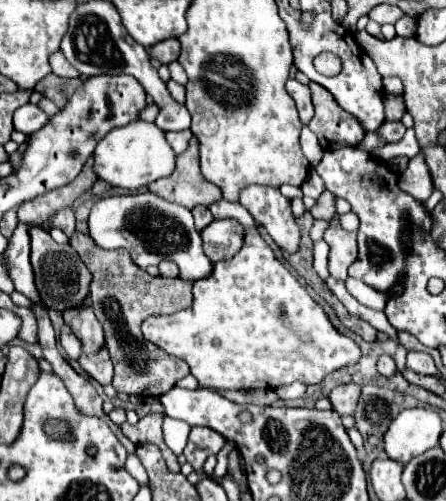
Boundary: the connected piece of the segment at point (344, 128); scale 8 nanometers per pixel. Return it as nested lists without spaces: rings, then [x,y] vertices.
[[[315,83],[309,85],[313,93],[313,105],[315,105],[315,117],[309,123],[309,129],[317,135],[319,145],[329,149],[339,149],[345,145],[357,145],[365,131],[359,127],[359,121],[351,119],[337,103],[331,99],[331,93]]]

